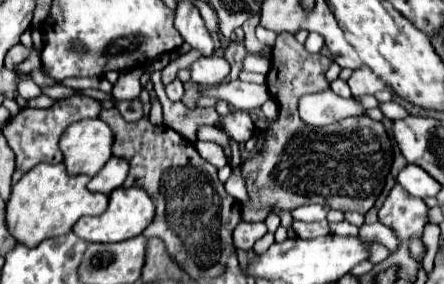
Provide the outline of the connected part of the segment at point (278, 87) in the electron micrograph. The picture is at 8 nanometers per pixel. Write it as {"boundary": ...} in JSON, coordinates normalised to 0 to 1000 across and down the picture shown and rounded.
{"boundary":[[[660,116],[624,123],[610,180],[601,313],[628,363],[628,412],[601,461],[592,532],[543,581],[561,680],[561,708],[547,715],[543,743],[547,778],[597,778],[615,736],[655,743],[700,715],[822,757],[854,694],[885,567],[885,518],[867,447],[813,405],[714,454],[687,440],[669,398],[669,363],[682,335],[718,327],[741,306],[732,278],[741,229],[745,208],[736,194],[687,180]]]}

